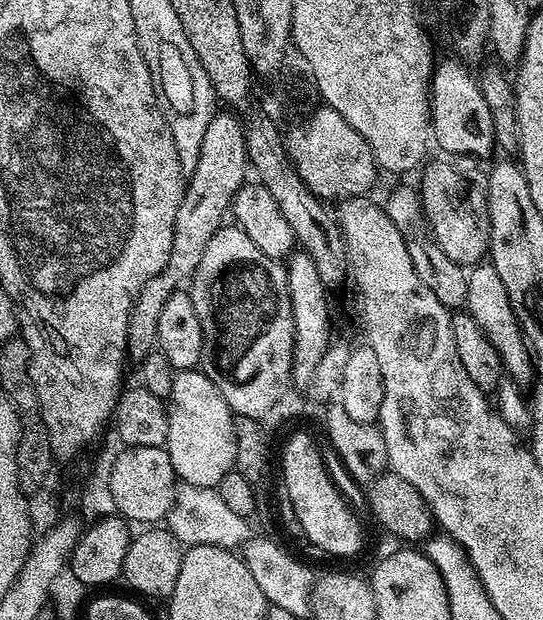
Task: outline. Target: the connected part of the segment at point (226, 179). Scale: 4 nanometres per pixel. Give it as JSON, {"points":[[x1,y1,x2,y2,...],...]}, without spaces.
{"points":[[217,112,206,128,206,136,202,136,198,164,186,178,182,204,174,222,174,244,170,246,170,260,166,260,166,268,158,272,158,276,154,276,146,288,142,288,130,314,128,358,133,363,139,364,145,356,153,353,157,345,158,319,162,317,162,307,166,305,166,300,170,300,170,296,181,293,191,283,202,260,202,252,206,252,206,244,210,244,210,236,214,236,214,232,225,225,232,198,245,185,244,173,249,173,249,170,248,142,244,138,243,121,235,113]]}

